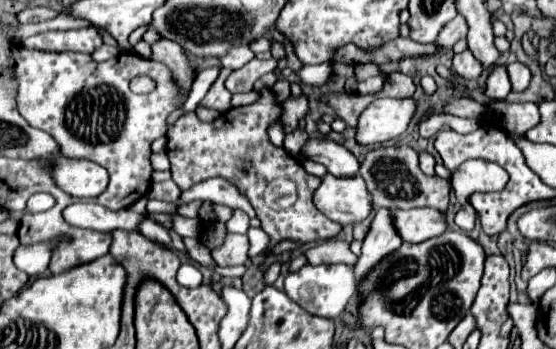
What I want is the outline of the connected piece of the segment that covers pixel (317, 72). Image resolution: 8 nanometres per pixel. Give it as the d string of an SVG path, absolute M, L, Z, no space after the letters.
M329 63L320 64L321 66L305 65L298 72L300 81L312 87L322 87L329 80L332 74L332 66Z

